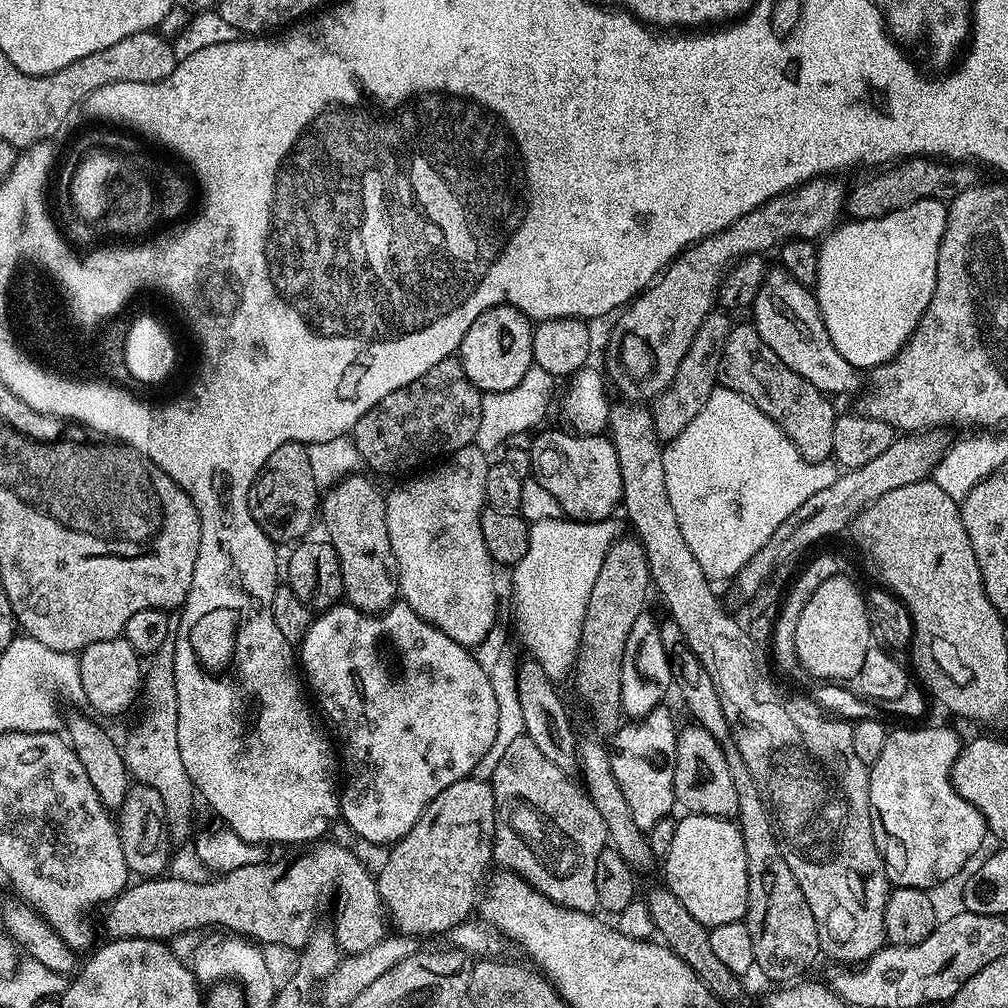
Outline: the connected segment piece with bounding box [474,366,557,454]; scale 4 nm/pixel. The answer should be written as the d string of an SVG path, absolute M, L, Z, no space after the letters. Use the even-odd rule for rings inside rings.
M533 366L526 370L526 378L518 382L511 390L486 392L482 395L482 422L478 422L478 434L474 443L482 451L495 453L495 448L503 449L514 434L531 433L539 429L548 416L548 407L552 404L552 395L556 392L557 381L546 370Z

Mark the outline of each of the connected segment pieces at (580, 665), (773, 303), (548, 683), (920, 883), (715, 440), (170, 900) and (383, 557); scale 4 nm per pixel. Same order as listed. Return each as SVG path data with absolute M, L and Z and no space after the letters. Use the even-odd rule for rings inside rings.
M621 535L616 539L610 550L606 550L606 558L602 558L602 570L598 570L594 590L590 590L590 602L586 602L580 650L576 653L574 663L576 690L592 707L592 720L601 732L597 733L604 738L615 736L622 723L622 654L626 651L626 638L635 620L645 615L644 603L648 600L648 588L650 592L648 559L644 546L639 539L629 536Z
M773 268L773 272L772 269L765 271L764 281L750 309L751 323L755 324L762 342L766 342L766 346L770 346L770 350L774 350L774 354L794 370L794 374L802 374L802 378L806 378L806 382L819 392L837 398L858 391L861 373L846 362L846 358L838 354L834 342L830 342L815 291L794 282L783 268Z
M531 658L525 659L525 661L521 668L515 669L516 693L518 703L522 705L524 735L532 739L534 746L538 746L538 750L542 750L542 754L546 754L546 758L550 758L550 762L554 762L554 766L558 766L558 770L569 774L575 773L578 768L576 759L578 735L576 736L572 730L568 710L564 706L564 700L560 697L559 690L556 689L559 687L542 670L538 661Z
M900 728L889 731L886 738L886 746L882 749L882 754L878 762L870 766L868 773L868 793L870 794L870 810L872 811L872 829L874 830L874 842L878 846L880 856L884 860L884 869L888 875L889 885L897 888L922 888L930 889L938 882L943 882L946 878L951 878L954 874L967 869L972 863L972 855L984 844L984 836L989 835L988 823L982 818L982 814L966 798L962 798L954 790L952 785L952 767L958 758L962 747L962 739L952 728Z
M723 386L712 391L706 406L694 414L694 422L664 448L670 506L678 514L686 546L713 582L736 577L774 530L837 475L835 463L815 464L802 458L798 446L754 402Z
M316 842L311 846L305 847L297 854L293 860L273 860L258 865L238 866L237 869L232 869L229 872L217 875L216 880L212 880L209 884L199 884L196 880L168 880L169 878L144 878L139 882L133 883L131 886L119 892L117 896L103 909L104 912L104 928L109 933L109 937L118 940L159 940L161 942L171 941L171 936L184 936L187 932L196 932L199 928L208 928L211 924L221 924L221 929L227 930L229 933L235 934L237 937L247 938L249 941L255 942L257 945L266 946L266 944L281 944L284 948L294 948L300 950L309 939L312 938L314 932L317 931L316 915L320 912L320 903L336 891L336 931L334 937L339 944L341 953L349 956L357 956L362 950L370 950L370 946L378 946L378 942L382 942L386 935L386 913L384 903L378 894L378 886L376 885L375 875L351 852L348 848L343 848L340 844L324 844L325 842Z
M361 474L345 476L331 488L323 493L318 504L318 516L324 519L323 535L330 541L342 566L342 582L344 583L344 596L347 603L359 612L375 614L384 612L391 604L397 603L400 590L400 575L396 572L396 559L394 550L390 546L390 534L386 530L386 496L376 489L375 479L367 480Z

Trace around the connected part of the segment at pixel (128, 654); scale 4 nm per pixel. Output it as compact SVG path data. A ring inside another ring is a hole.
M123 635L115 636L114 638L106 638L106 642L94 642L90 646L86 646L78 654L78 688L79 691L84 691L84 696L88 699L88 704L93 708L91 711L93 713L101 712L104 716L116 716L119 712L124 712L132 703L136 700L136 694L138 698L138 693L142 688L142 658L134 650L134 646L130 646L130 642L126 642L123 638Z

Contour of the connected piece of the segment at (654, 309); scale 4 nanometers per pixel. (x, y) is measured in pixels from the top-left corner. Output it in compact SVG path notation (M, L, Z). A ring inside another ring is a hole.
M836 178L808 180L799 188L792 188L750 210L750 214L738 218L730 227L712 236L703 236L680 253L655 282L615 317L616 325L608 340L606 372L617 390L626 395L623 397L644 402L670 386L674 374L678 374L678 362L686 358L686 350L690 350L690 342L698 334L698 326L717 307L720 285L742 257L768 254L771 248L772 251L779 249L787 240L816 242L837 227L846 199L845 185L838 181Z

